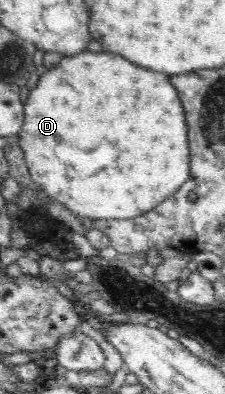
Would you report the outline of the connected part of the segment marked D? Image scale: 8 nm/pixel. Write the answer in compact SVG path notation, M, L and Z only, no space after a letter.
M86 50L77 52L76 56L63 56L60 64L46 69L46 72L39 77L36 86L29 90L28 99L23 105L23 125L19 132L19 147L22 149L31 179L40 184L46 194L50 195L55 201L66 206L72 214L91 219L125 219L148 212L151 208L154 208L154 205L160 204L186 182L190 164L188 164L186 122L184 120L186 118L182 116L182 106L180 106L178 94L174 92L174 86L170 84L168 74L152 72L152 70L144 67L140 68L140 66L136 66L136 64L128 62L126 58L114 53Z

